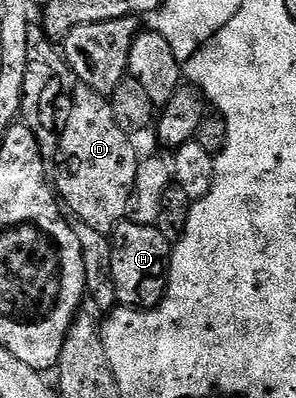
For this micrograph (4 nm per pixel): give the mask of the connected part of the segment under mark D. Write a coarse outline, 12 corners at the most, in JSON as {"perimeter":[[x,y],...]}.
{"perimeter":[[75,88],[56,193],[92,231],[131,212],[140,153],[103,94]]}

